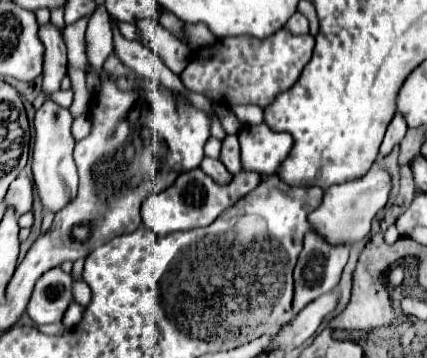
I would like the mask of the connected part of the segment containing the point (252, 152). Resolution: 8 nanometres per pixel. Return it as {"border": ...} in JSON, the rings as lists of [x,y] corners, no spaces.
{"border":[[[265,122],[243,126],[239,134],[241,162],[245,170],[259,174],[275,174],[293,148],[293,136],[271,130]]]}

